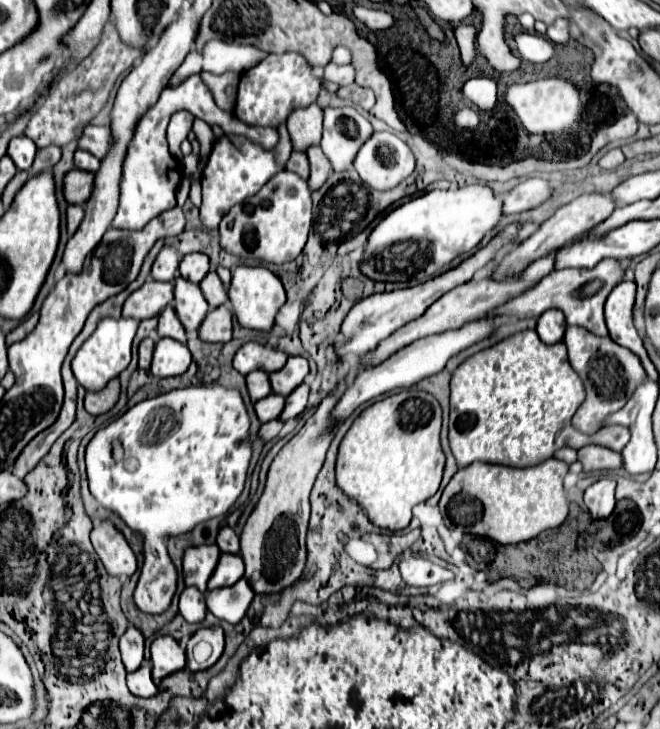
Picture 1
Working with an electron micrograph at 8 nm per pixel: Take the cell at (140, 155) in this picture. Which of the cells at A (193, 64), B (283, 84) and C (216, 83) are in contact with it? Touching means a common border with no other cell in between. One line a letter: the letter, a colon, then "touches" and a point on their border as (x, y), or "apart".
A: touches (183, 79)
B: touches (239, 119)
C: touches (213, 95)

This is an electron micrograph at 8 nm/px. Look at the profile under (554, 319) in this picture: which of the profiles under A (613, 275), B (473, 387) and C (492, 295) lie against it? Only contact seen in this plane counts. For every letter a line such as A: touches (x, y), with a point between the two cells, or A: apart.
A: touches (556, 310)
B: touches (543, 341)
C: apart

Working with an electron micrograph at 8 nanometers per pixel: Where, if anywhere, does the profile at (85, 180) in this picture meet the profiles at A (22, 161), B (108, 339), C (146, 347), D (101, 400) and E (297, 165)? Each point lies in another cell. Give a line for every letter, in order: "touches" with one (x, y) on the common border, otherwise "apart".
A: apart
B: apart
C: apart
D: apart
E: apart

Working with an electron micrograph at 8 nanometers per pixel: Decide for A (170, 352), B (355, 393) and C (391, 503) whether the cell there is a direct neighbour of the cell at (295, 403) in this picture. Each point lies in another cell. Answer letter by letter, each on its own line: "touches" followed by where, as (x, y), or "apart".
A: apart
B: apart
C: apart

